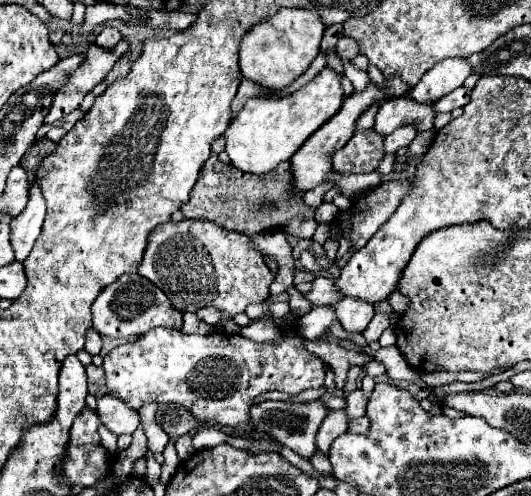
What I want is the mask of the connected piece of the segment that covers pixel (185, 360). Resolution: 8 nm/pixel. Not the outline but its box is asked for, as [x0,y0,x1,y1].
[102,328,325,438]

